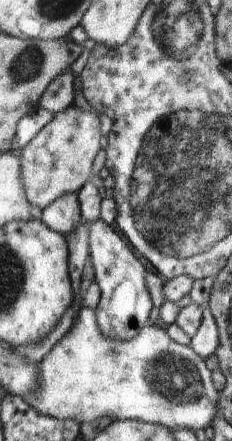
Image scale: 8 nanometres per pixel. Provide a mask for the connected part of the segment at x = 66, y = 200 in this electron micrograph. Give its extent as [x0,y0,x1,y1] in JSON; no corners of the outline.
[40,193,81,236]

